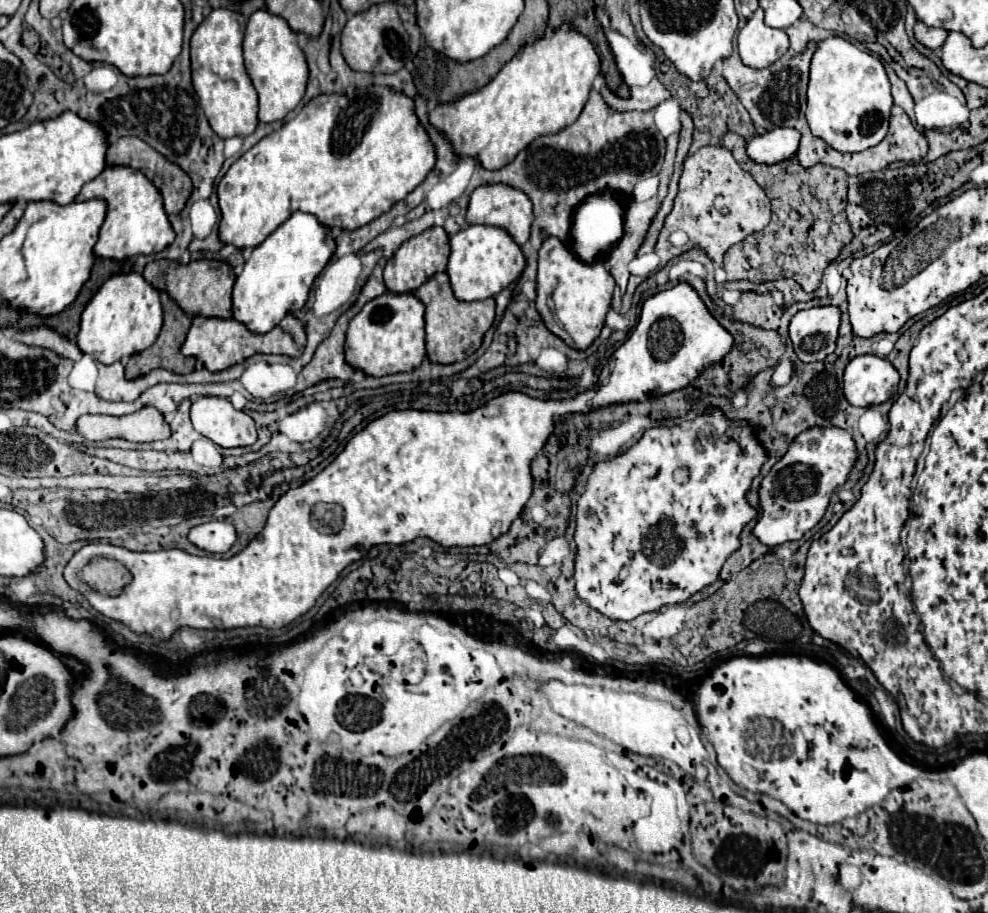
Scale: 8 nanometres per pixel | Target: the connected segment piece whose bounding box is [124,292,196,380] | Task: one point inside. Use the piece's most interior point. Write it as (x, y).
(165, 353)

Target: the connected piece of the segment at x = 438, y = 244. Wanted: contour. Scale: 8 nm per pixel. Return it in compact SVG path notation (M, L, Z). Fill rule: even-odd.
M432 226L430 230L406 240L398 248L398 252L388 260L388 264L384 268L384 284L386 284L388 292L394 292L394 294L414 292L418 286L422 286L434 274L446 270L448 254L450 254L450 246L448 246L448 234L444 232L444 228Z

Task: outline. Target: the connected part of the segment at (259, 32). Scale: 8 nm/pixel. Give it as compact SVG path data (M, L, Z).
M258 10L250 16L244 32L244 66L258 94L258 120L276 122L292 112L304 92L308 80L308 66L302 50L298 48L298 34L290 32L290 26L280 16L270 16L270 12Z

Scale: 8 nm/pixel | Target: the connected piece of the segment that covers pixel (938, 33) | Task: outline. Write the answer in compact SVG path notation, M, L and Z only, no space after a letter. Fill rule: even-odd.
M916 22L914 24L914 36L922 46L926 46L930 50L938 50L942 46L942 40L946 40L948 32L942 28L930 28L922 22Z

